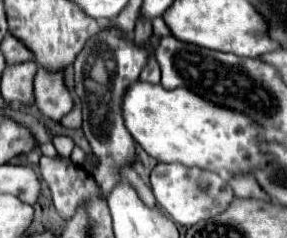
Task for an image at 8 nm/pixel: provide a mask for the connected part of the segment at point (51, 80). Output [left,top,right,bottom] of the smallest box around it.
[35,68,73,122]

